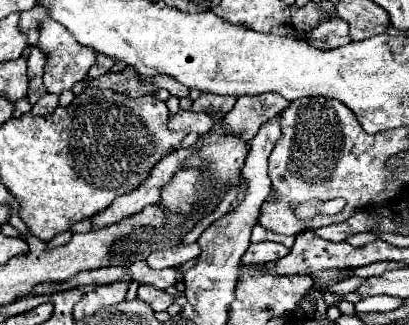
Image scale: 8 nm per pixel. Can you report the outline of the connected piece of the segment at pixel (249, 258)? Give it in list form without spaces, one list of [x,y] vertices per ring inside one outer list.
[[[263,241],[263,243],[251,243],[247,253],[243,255],[243,263],[245,265],[261,265],[261,263],[269,263],[269,261],[277,261],[281,257],[289,255],[289,249],[281,243],[271,243],[271,241]]]

